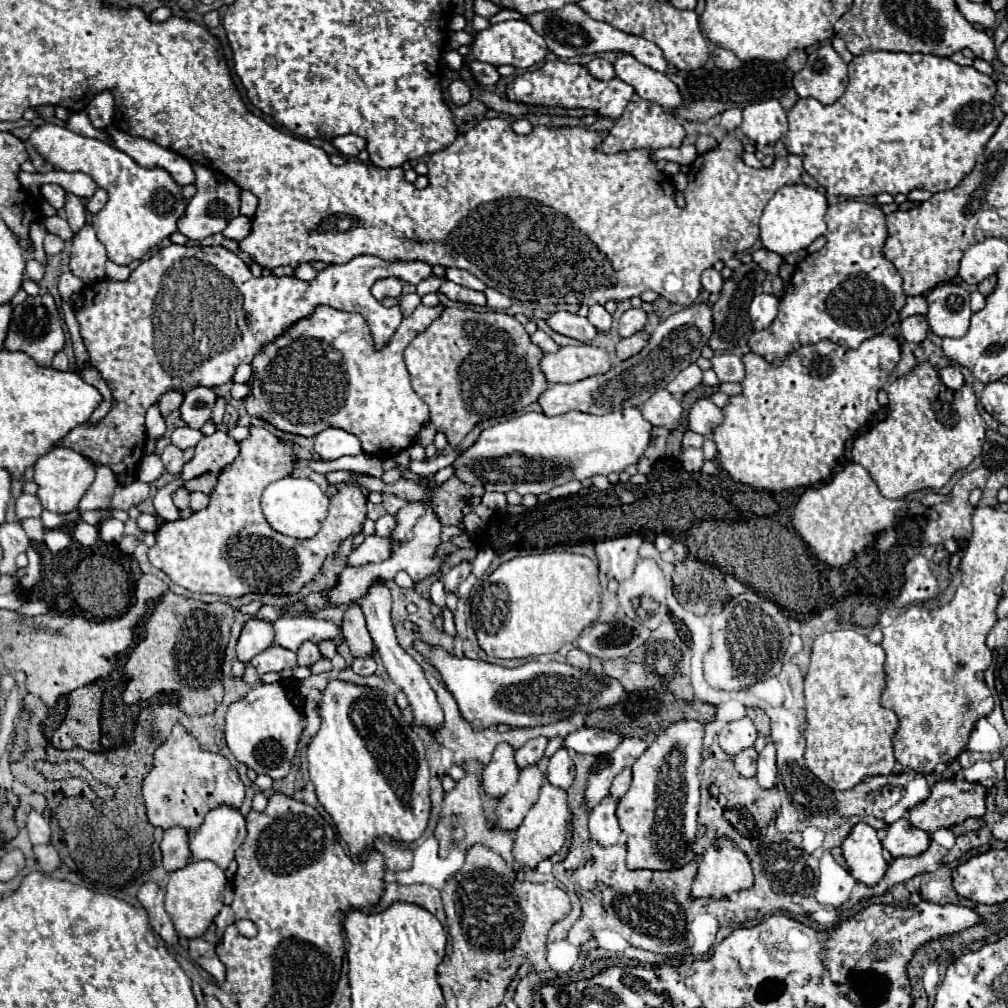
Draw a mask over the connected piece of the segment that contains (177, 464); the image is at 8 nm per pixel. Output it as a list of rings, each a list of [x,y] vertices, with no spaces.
[[[166,446],[164,448],[164,452],[162,452],[162,462],[164,462],[164,466],[166,466],[166,470],[170,472],[170,474],[174,474],[174,476],[178,476],[180,472],[182,472],[182,466],[184,466],[184,458],[182,458],[182,450],[180,448],[176,448],[176,446]]]

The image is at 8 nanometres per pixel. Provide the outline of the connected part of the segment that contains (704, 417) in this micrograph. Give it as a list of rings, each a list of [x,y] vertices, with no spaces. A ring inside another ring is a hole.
[[[708,398],[704,400],[698,400],[692,410],[690,410],[690,430],[692,432],[698,432],[702,436],[706,434],[712,434],[714,428],[724,420],[724,414],[722,410],[712,404]]]

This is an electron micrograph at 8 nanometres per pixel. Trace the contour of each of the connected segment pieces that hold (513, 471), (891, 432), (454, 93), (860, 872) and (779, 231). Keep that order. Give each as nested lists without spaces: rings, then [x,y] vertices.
[[[624,408],[604,416],[592,416],[584,412],[546,416],[546,414],[528,412],[518,418],[498,422],[496,426],[482,430],[478,442],[470,450],[464,450],[462,456],[454,462],[456,476],[468,484],[482,484],[486,490],[494,490],[494,492],[506,494],[510,490],[516,490],[520,496],[526,494],[538,496],[570,480],[584,480],[596,474],[608,476],[610,472],[622,472],[626,466],[638,464],[646,448],[654,442],[652,430],[654,426],[642,416],[640,408]]]
[[[920,362],[910,374],[890,384],[888,420],[882,420],[874,428],[870,428],[864,436],[858,436],[854,440],[852,460],[868,470],[882,496],[896,500],[924,488],[940,490],[956,470],[966,468],[982,452],[982,444],[986,440],[986,424],[980,412],[976,410],[976,396],[972,386],[964,384],[958,392],[948,390],[946,400],[940,398],[940,388],[942,388],[942,380],[938,378],[938,372],[928,362]]]
[[[462,80],[452,82],[452,84],[450,84],[450,88],[448,88],[448,94],[450,94],[450,100],[452,100],[454,104],[458,104],[458,106],[462,106],[462,104],[470,102],[470,98],[472,98],[470,88],[468,88]]]
[[[860,822],[854,826],[850,836],[842,844],[842,856],[850,874],[866,886],[876,886],[888,868],[884,860],[884,848],[878,840],[878,834],[868,824]]]
[[[792,184],[792,186],[780,188],[772,196],[772,200],[766,204],[764,214],[760,218],[762,246],[766,250],[782,254],[782,256],[798,252],[802,248],[808,248],[818,236],[826,234],[826,222],[824,222],[826,208],[828,208],[826,196],[822,192],[810,188],[810,186]]]

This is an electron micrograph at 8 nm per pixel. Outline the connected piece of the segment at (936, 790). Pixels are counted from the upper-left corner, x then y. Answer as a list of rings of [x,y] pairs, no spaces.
[[[952,778],[952,780],[940,780],[932,786],[932,792],[926,802],[914,806],[908,812],[908,820],[912,826],[924,830],[924,832],[934,832],[938,828],[952,828],[966,818],[982,818],[986,814],[986,788],[982,784],[970,784],[964,778]]]

